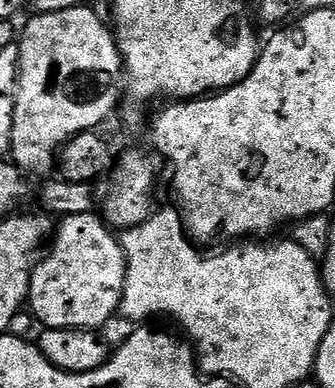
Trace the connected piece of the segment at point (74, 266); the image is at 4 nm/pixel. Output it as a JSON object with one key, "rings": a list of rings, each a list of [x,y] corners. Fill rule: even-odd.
{"rings":[[[96,212],[80,213],[79,215],[70,215],[69,217],[61,217],[59,224],[56,226],[55,234],[57,238],[53,241],[53,246],[49,249],[49,254],[45,258],[42,256],[40,260],[34,264],[33,267],[33,279],[29,284],[29,300],[27,302],[28,308],[31,310],[34,318],[38,322],[41,321],[45,329],[59,329],[59,328],[71,328],[71,329],[90,329],[101,331],[104,330],[104,325],[114,316],[118,316],[121,300],[123,299],[123,291],[125,290],[125,252],[121,246],[118,234],[114,232],[110,226],[106,225],[104,220]]]}

